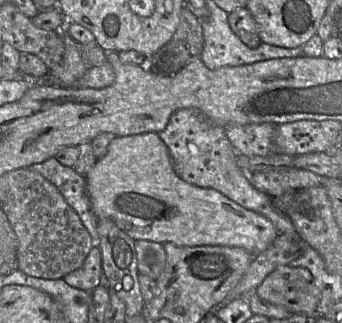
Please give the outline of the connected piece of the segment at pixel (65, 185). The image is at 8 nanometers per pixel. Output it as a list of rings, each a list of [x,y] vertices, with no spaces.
[[[54,157],[26,168],[40,173],[58,188],[69,206],[79,215],[93,239],[93,245],[99,246],[98,219],[91,209],[85,176],[79,174],[74,167],[63,165]]]

